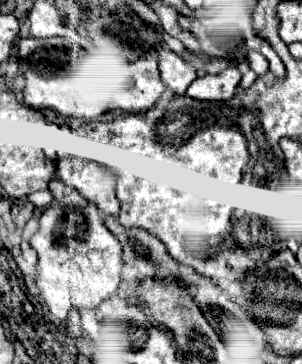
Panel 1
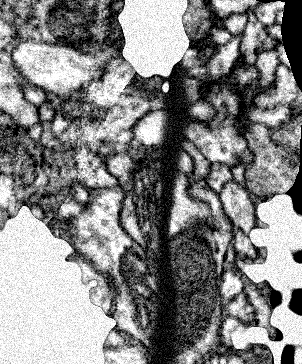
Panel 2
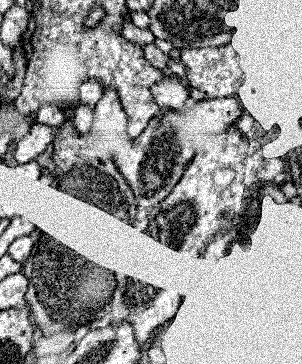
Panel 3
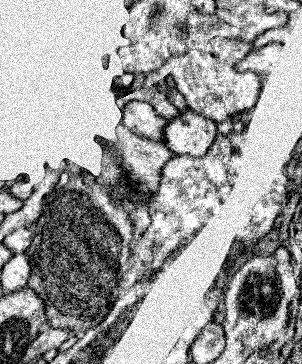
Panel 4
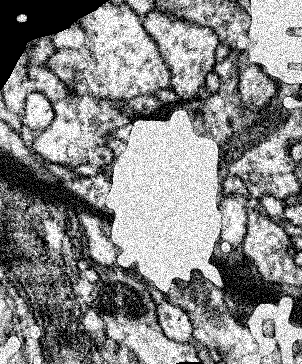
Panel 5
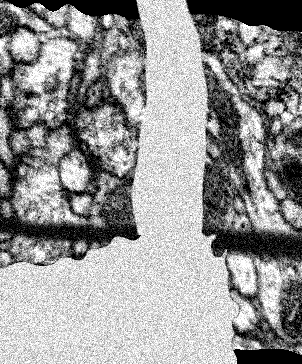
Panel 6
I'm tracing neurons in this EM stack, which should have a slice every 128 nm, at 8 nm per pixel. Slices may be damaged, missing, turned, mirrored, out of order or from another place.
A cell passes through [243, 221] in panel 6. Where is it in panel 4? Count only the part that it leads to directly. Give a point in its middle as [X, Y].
[83, 246]

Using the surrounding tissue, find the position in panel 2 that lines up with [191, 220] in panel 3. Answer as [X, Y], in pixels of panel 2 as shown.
[119, 269]

